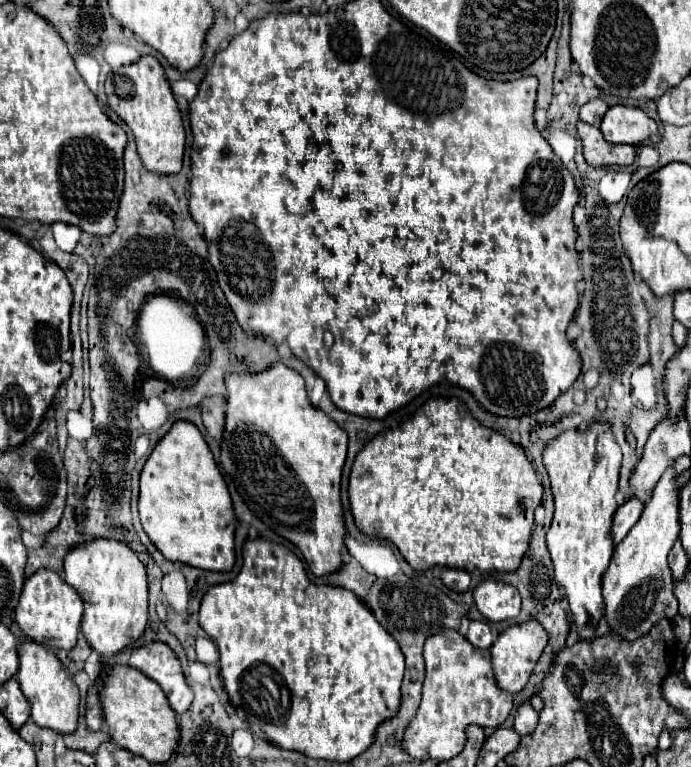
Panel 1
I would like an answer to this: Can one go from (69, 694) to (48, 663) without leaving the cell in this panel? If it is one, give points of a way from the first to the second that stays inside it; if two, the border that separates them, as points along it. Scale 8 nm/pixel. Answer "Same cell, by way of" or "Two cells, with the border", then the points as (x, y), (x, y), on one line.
Same cell, by way of (65, 693)

